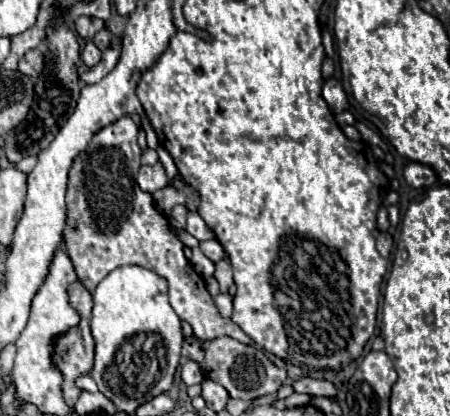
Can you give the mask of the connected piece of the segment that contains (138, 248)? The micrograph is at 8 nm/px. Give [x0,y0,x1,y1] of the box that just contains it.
[64,116,248,344]

